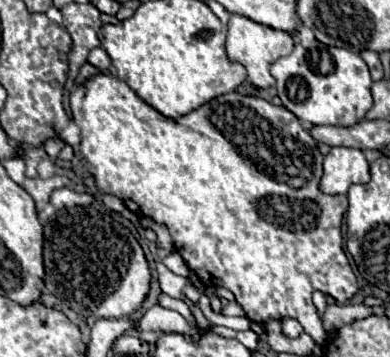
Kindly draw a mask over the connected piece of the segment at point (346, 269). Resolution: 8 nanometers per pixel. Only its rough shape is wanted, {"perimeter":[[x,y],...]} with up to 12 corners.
{"perimeter":[[69,95],[99,193],[255,323],[359,289],[285,107]]}

